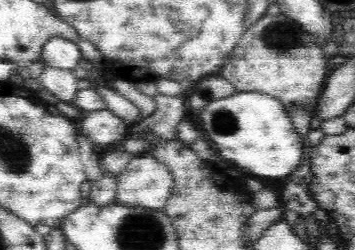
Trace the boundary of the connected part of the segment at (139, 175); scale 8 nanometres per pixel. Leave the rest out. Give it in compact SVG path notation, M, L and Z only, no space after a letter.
M152 154L134 155L126 169L117 175L118 204L162 210L172 193L174 176Z

